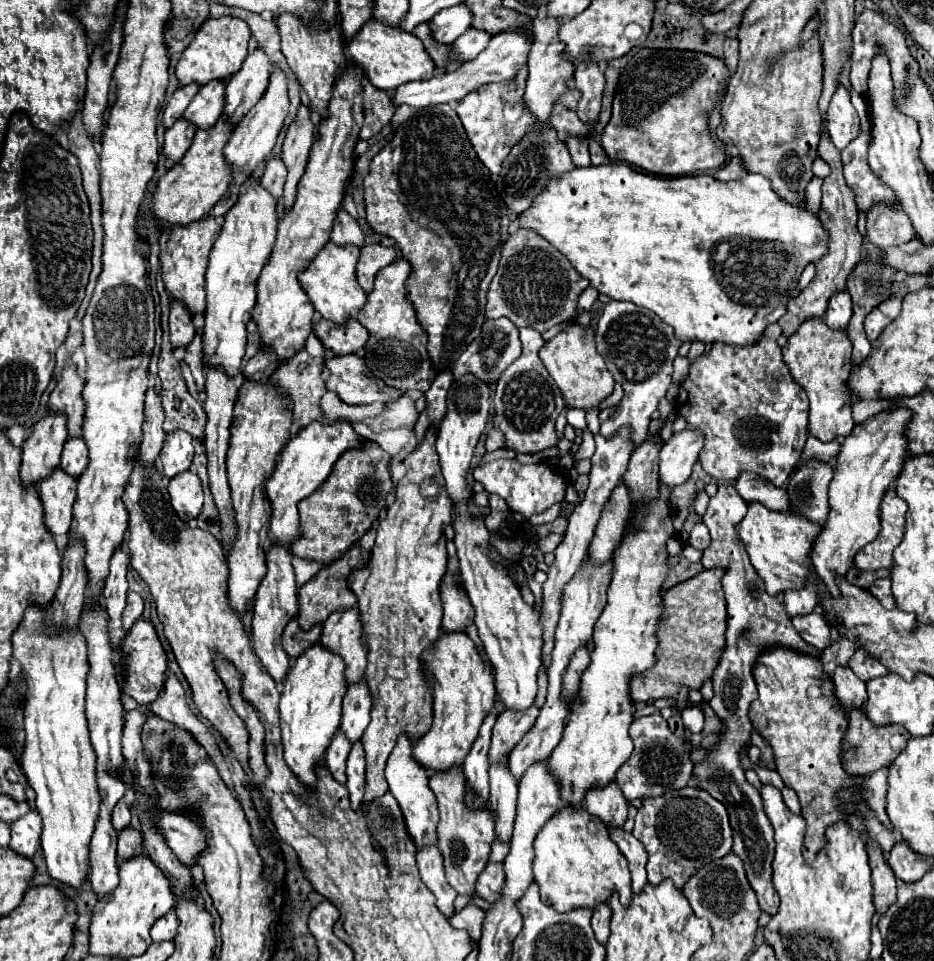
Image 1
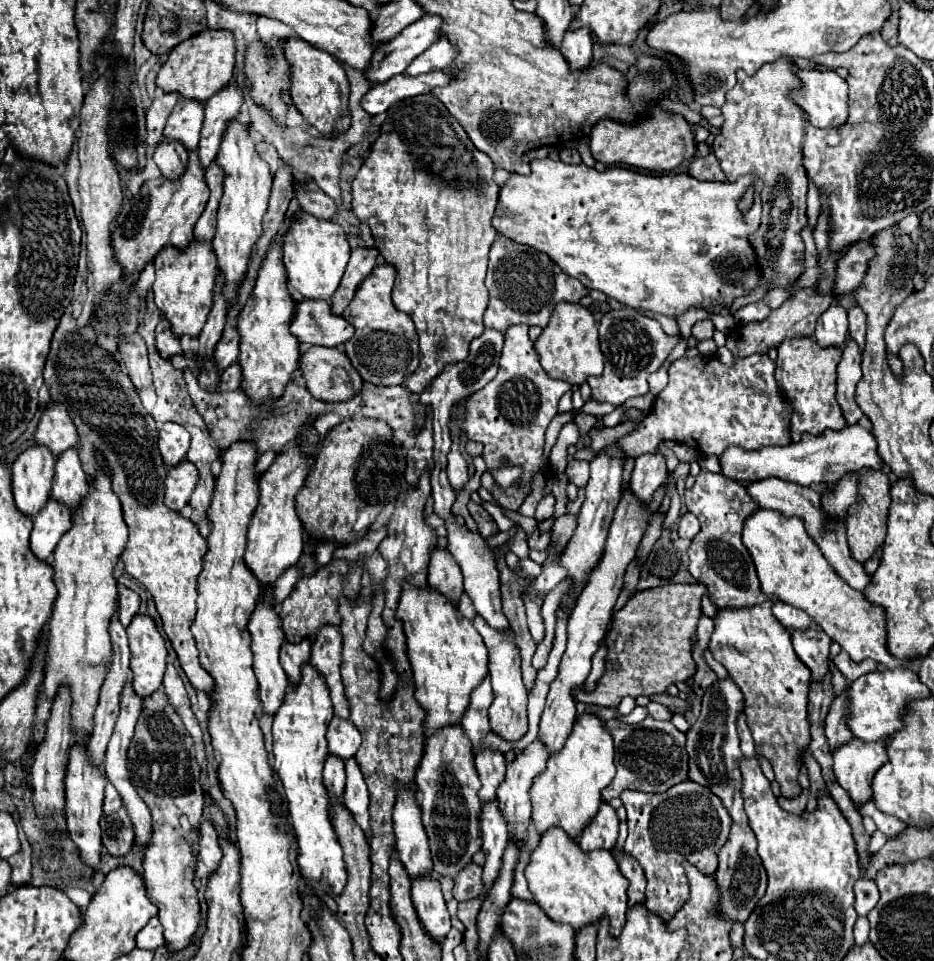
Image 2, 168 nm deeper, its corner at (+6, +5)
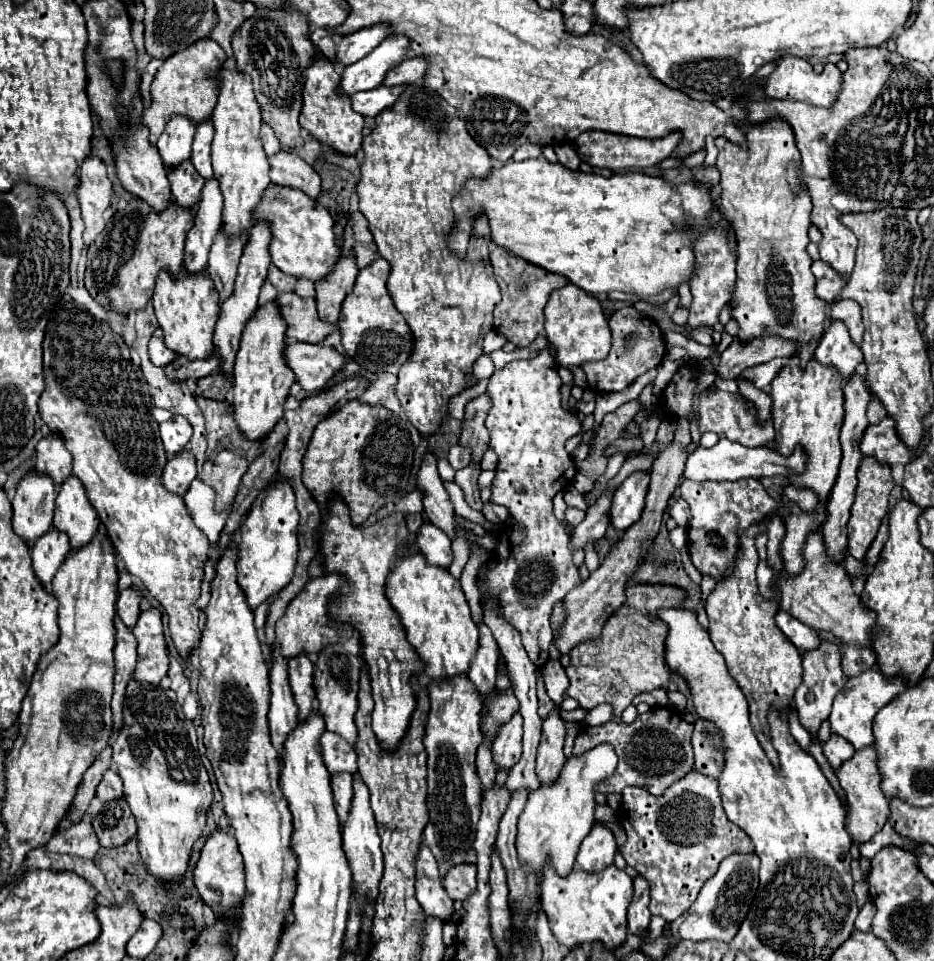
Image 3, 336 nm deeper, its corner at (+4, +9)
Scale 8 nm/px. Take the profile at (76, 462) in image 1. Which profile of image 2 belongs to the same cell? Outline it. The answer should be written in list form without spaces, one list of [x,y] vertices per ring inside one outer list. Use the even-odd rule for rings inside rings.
[[[66,450],[56,462],[52,498],[70,510],[76,510],[88,494],[88,480],[80,466],[78,450]]]

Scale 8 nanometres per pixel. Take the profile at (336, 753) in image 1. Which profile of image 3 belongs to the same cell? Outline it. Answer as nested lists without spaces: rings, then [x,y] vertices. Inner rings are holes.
[[[334,774],[332,778],[332,790],[334,790],[334,806],[340,818],[340,824],[346,820],[346,814],[350,810],[352,800],[352,776],[350,774]]]

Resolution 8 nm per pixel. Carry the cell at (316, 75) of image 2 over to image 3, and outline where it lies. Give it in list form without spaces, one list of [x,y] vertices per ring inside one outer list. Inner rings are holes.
[[[320,56],[314,60],[312,66],[306,68],[306,84],[302,90],[302,114],[300,114],[300,126],[308,130],[310,136],[316,140],[336,148],[342,154],[356,154],[362,146],[362,126],[364,116],[356,114],[350,106],[350,98],[338,92],[340,86],[340,74],[334,70],[334,64]]]

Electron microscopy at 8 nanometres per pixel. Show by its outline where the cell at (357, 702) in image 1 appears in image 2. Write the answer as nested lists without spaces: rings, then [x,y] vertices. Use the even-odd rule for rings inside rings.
[[[332,718],[326,732],[326,740],[328,740],[328,754],[338,756],[344,762],[354,758],[360,748],[360,732],[352,726],[350,720]]]

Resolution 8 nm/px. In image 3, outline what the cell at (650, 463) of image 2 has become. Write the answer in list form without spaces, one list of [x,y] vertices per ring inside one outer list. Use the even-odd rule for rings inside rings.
[[[636,470],[630,474],[612,498],[612,526],[618,530],[630,528],[644,510],[646,490],[650,486],[650,472]]]

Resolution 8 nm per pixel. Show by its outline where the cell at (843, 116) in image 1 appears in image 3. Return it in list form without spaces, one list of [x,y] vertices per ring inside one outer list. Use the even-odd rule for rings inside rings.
[[[782,56],[778,60],[776,70],[764,80],[764,84],[766,84],[768,98],[800,100],[800,102],[806,102],[812,106],[830,108],[830,106],[834,106],[834,102],[838,98],[838,90],[842,88],[842,72],[838,70],[836,64],[826,64],[824,70],[818,74],[818,72],[814,72],[814,68],[808,60],[796,58],[796,56]]]

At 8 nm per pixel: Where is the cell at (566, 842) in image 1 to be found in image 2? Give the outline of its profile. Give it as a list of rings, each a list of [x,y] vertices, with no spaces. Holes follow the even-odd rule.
[[[556,828],[548,830],[540,838],[538,848],[530,856],[530,864],[526,868],[526,880],[536,902],[548,914],[548,918],[552,918],[554,922],[570,924],[574,932],[580,932],[588,924],[598,924],[598,920],[604,916],[610,920],[610,934],[618,938],[626,922],[626,910],[636,904],[644,904],[646,900],[644,894],[646,876],[636,860],[628,858],[622,852],[616,854],[614,858],[612,852],[608,850],[596,850],[592,854],[584,854],[580,846],[572,842],[572,838],[568,838],[562,830]],[[626,890],[628,890],[628,902],[626,902]]]

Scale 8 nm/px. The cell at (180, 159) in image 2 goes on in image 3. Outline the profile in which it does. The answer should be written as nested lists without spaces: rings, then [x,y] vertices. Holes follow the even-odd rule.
[[[190,160],[182,162],[182,166],[174,166],[174,170],[168,170],[168,180],[172,184],[172,196],[180,206],[194,208],[200,202],[204,178],[198,174],[198,170],[194,170]]]

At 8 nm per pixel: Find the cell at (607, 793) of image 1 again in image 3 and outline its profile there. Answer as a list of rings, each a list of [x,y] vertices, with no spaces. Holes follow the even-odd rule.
[[[594,824],[590,834],[582,840],[576,862],[586,872],[598,872],[614,862],[616,854],[616,838],[610,828],[602,824]]]

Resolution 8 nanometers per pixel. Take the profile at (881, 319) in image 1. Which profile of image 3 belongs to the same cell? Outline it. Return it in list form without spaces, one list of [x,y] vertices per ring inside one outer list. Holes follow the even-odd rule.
[[[838,300],[832,304],[832,318],[842,320],[848,326],[848,332],[856,344],[862,344],[864,336],[864,324],[860,308],[854,300]]]

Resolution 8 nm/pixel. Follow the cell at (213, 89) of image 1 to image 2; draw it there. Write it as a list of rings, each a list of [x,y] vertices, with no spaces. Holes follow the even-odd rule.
[[[178,100],[174,106],[162,138],[168,142],[180,142],[188,152],[196,150],[200,140],[200,126],[204,120],[204,104]]]

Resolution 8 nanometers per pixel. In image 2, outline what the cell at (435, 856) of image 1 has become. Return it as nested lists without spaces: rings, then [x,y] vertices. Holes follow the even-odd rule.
[[[434,876],[434,878],[424,878],[424,882],[412,882],[410,898],[426,934],[430,934],[430,938],[438,944],[444,942],[450,930],[450,914],[442,898],[438,878]]]

